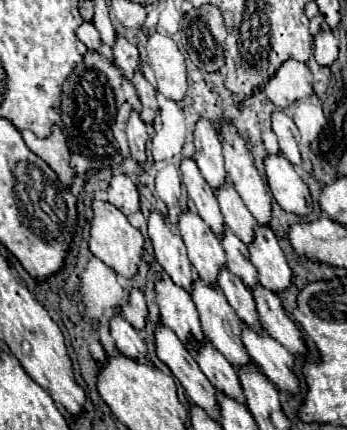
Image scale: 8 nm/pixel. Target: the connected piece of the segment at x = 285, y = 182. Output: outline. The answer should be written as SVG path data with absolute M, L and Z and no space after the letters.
M268 156L266 164L266 178L276 202L292 214L308 216L312 214L312 198L308 192L306 182L300 178L296 168L282 156Z

